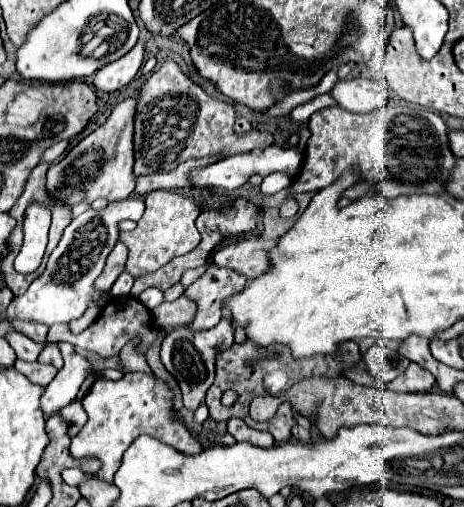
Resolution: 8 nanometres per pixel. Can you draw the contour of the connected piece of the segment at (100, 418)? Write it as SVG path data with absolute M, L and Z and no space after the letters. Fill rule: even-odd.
M127 373L119 381L99 379L93 383L81 403L89 419L85 427L73 437L71 455L97 457L103 463L97 475L105 481L113 481L113 475L121 465L123 453L143 433L159 437L161 441L173 445L183 453L199 453L199 441L189 433L185 423L173 415L173 391L161 377L153 373Z

